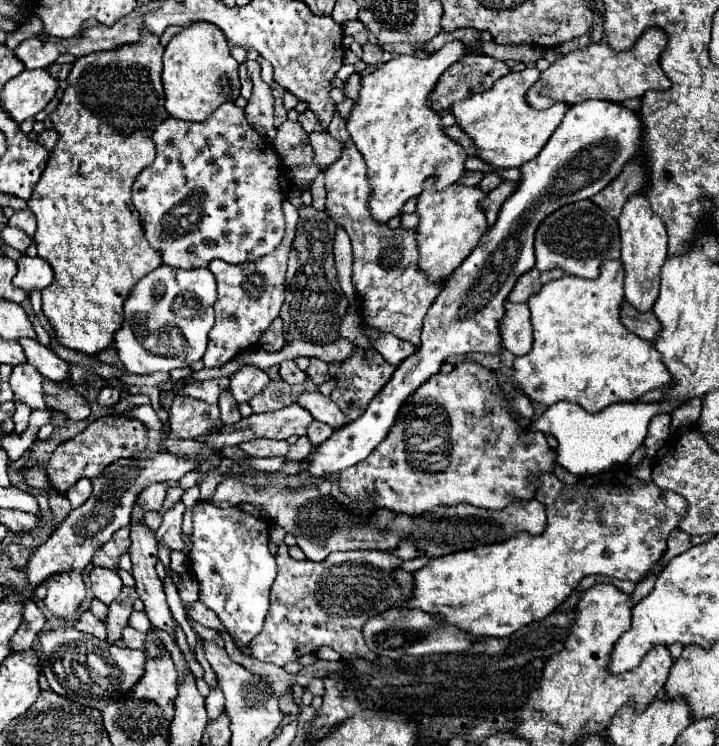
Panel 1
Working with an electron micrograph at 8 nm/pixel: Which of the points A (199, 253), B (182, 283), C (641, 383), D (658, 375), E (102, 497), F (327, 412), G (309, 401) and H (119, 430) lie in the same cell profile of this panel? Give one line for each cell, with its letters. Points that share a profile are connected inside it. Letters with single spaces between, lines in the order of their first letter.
A
B
C D
E
F G
H

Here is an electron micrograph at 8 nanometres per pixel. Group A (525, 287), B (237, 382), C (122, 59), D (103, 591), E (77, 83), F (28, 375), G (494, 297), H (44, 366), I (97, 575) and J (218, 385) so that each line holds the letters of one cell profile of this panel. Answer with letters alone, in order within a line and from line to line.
A
B
C E
D I
F
G
H
J

